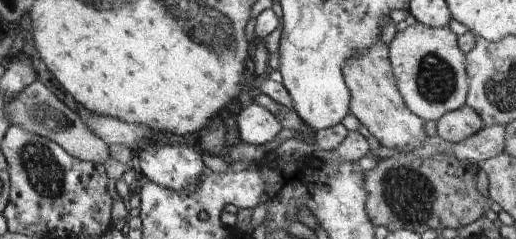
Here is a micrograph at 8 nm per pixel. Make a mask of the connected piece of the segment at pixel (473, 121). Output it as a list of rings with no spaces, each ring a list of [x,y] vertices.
[[[468,104],[443,115],[437,124],[438,135],[452,143],[464,141],[484,127],[484,120]]]

